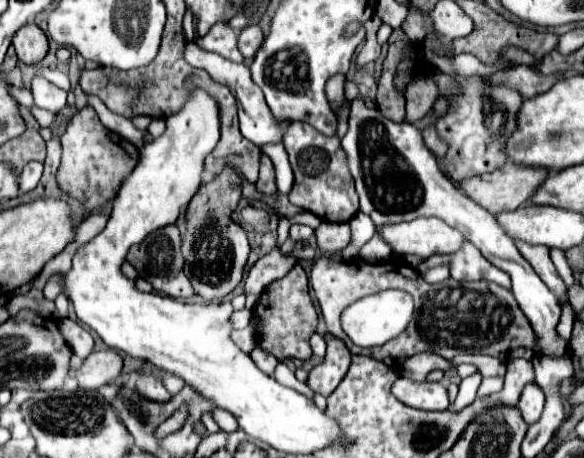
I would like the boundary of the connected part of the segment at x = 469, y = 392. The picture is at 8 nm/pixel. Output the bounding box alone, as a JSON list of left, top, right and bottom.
[450,373,482,411]

